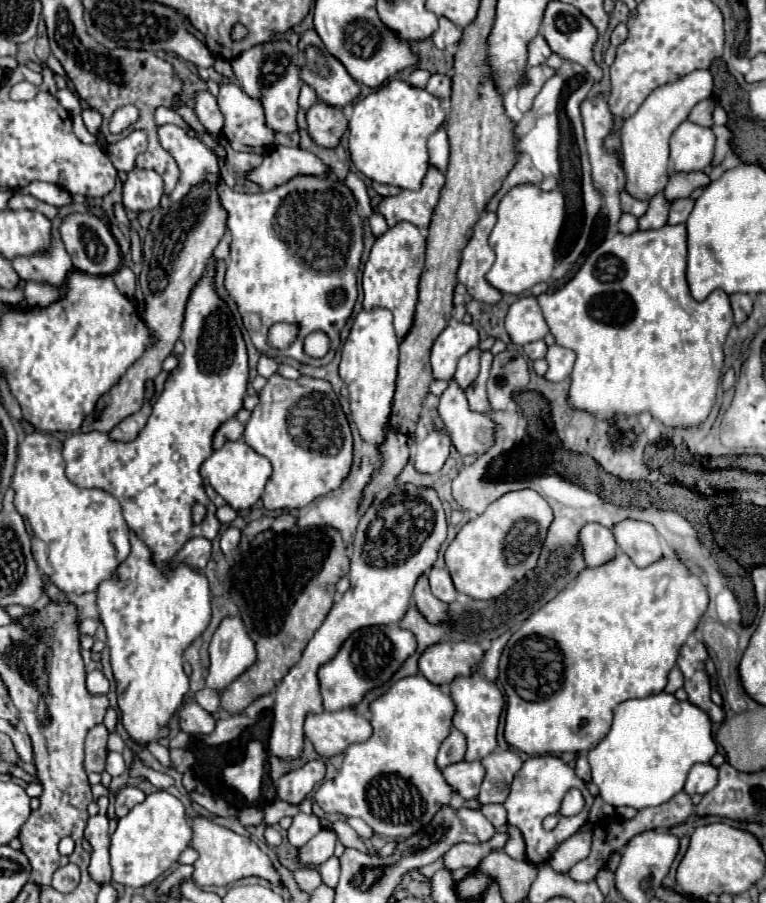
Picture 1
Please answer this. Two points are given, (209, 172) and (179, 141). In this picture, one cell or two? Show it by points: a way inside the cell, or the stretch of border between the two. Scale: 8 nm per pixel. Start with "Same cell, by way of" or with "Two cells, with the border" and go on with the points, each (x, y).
Same cell, by way of (198, 158)

